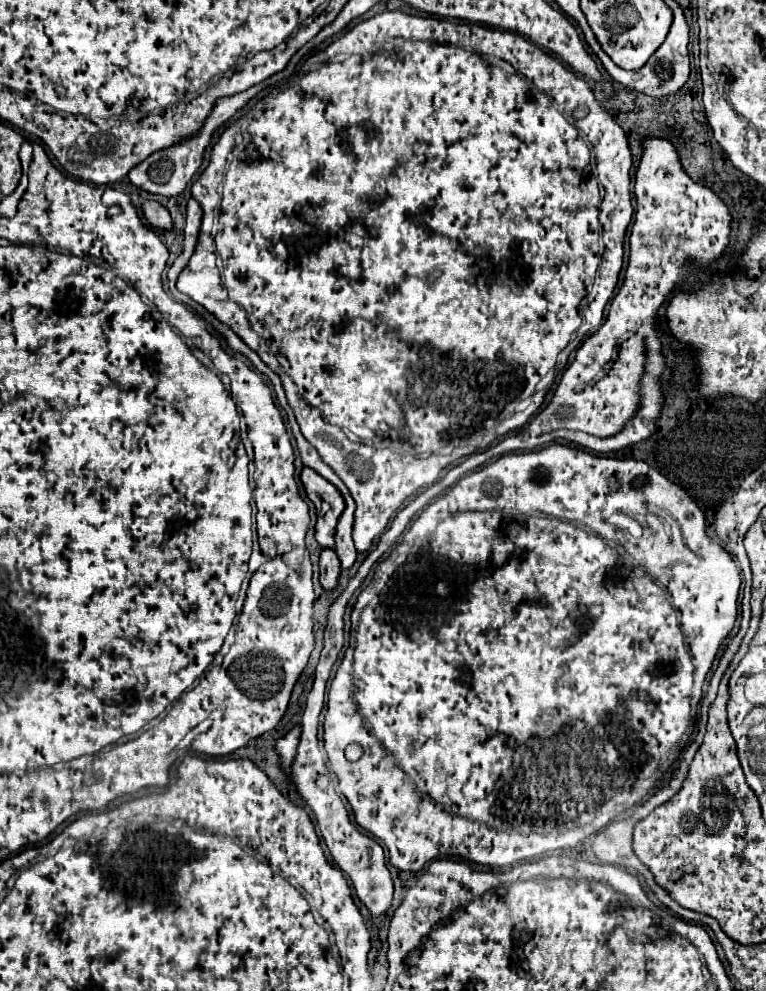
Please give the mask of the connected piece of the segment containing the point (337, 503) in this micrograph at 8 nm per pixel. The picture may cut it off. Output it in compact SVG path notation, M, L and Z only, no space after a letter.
M304 468L300 478L306 488L308 498L316 506L316 542L322 548L334 548L336 524L338 524L340 514L346 508L344 498L336 490L336 486L320 478L312 468Z

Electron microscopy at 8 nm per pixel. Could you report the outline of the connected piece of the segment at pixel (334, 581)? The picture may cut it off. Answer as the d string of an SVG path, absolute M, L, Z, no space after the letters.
M322 550L320 554L320 584L326 592L336 590L338 586L338 576L340 576L340 562L336 558L334 550Z

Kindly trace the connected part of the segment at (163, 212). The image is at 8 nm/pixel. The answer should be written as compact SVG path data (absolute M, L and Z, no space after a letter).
M144 202L142 210L144 210L144 216L146 216L150 226L160 228L164 232L172 230L172 218L164 206L160 206L158 202Z

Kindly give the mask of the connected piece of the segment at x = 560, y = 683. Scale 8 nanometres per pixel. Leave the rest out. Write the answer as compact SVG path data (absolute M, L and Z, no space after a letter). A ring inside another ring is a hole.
M552 444L540 452L506 454L500 456L496 462L460 478L446 494L436 498L436 502L432 502L428 508L420 512L420 516L412 522L406 540L408 542L426 540L430 534L432 538L428 548L400 550L398 546L390 554L390 558L378 566L378 576L374 576L370 584L361 591L350 615L350 647L345 651L342 664L330 684L328 712L324 718L324 748L330 760L328 766L334 774L338 774L338 788L350 804L356 824L366 832L370 832L372 836L380 838L388 848L390 864L406 872L418 872L426 862L436 858L458 856L494 868L512 869L517 865L516 882L524 882L532 880L530 862L538 860L548 860L548 858L554 860L554 872L556 872L556 862L560 858L598 864L591 849L596 830L616 820L632 816L632 813L626 812L632 810L649 792L638 788L644 786L646 782L651 784L661 780L680 756L682 748L678 740L692 722L690 694L692 694L692 708L696 708L698 702L702 700L702 684L716 658L716 652L736 622L736 608L738 608L736 600L742 584L738 566L734 564L732 556L718 542L710 540L710 536L706 534L706 518L702 510L692 502L692 498L680 486L672 484L658 470L650 468L646 462L640 460L616 460L616 458L594 456L586 450L562 444ZM496 510L544 514L550 518L544 516L514 518ZM612 514L642 514L648 518L648 528L638 540L627 530L618 528L614 542L610 542L606 536L608 534L614 536L614 528L617 527L608 526L604 520ZM568 522L574 522L584 530ZM350 742L358 742L364 748L364 754L358 762L348 762L344 758L344 748ZM384 748L396 758L396 762ZM638 774L644 774L644 782L638 780ZM579 844L585 845L585 852L572 854L574 852L572 847Z

